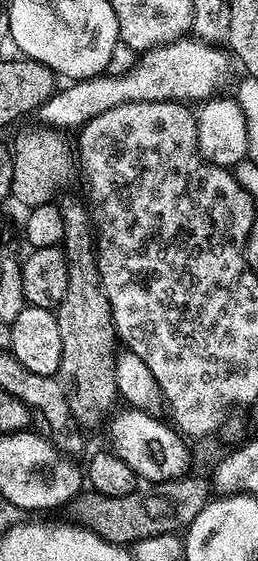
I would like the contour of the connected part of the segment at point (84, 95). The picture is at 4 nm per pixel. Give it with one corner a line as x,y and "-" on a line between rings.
182,37
174,43
152,47
121,75
106,73
94,79
78,79
62,86
38,109
36,118
41,118
45,122
42,124
49,129
79,129
91,121
91,117
99,117
99,113
124,103
171,103
189,99
204,101
214,94
213,67
219,66
225,59
226,52
217,50
221,49
196,37

